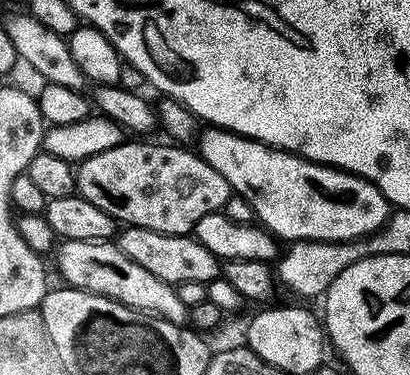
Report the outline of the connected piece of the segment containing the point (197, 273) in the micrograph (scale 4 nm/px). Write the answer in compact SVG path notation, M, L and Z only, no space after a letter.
M128 225L119 232L118 246L122 253L126 253L126 257L130 257L130 261L138 261L142 269L150 269L154 277L162 277L162 281L173 285L186 281L207 284L211 279L221 278L222 275L221 260L188 233L169 233L147 225Z

